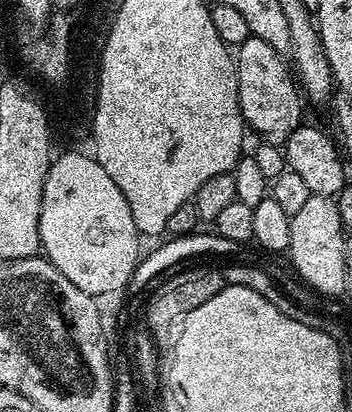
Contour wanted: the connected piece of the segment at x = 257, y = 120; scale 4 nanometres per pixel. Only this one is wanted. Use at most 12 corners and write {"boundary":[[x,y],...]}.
{"boundary":[[263,39],[236,46],[246,126],[284,143],[303,123],[290,62]]}

